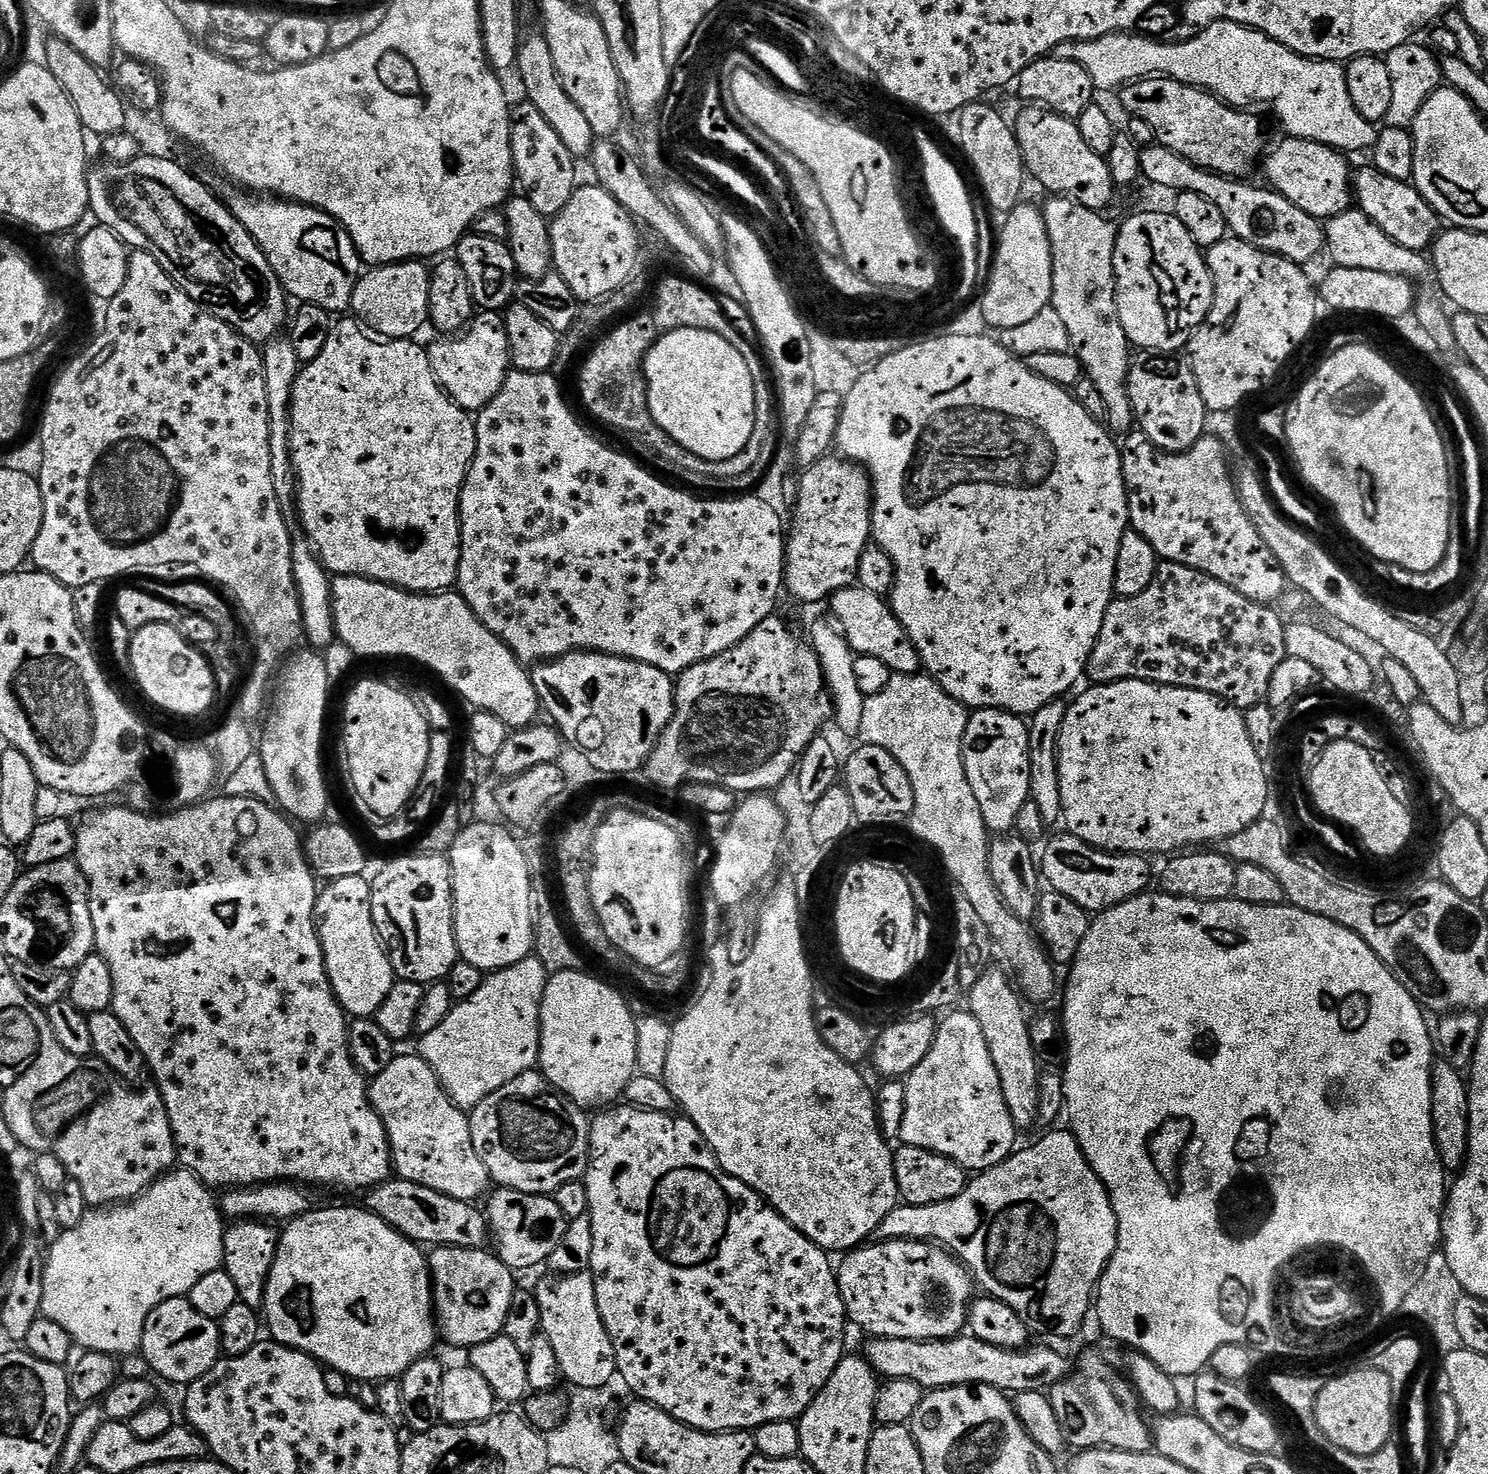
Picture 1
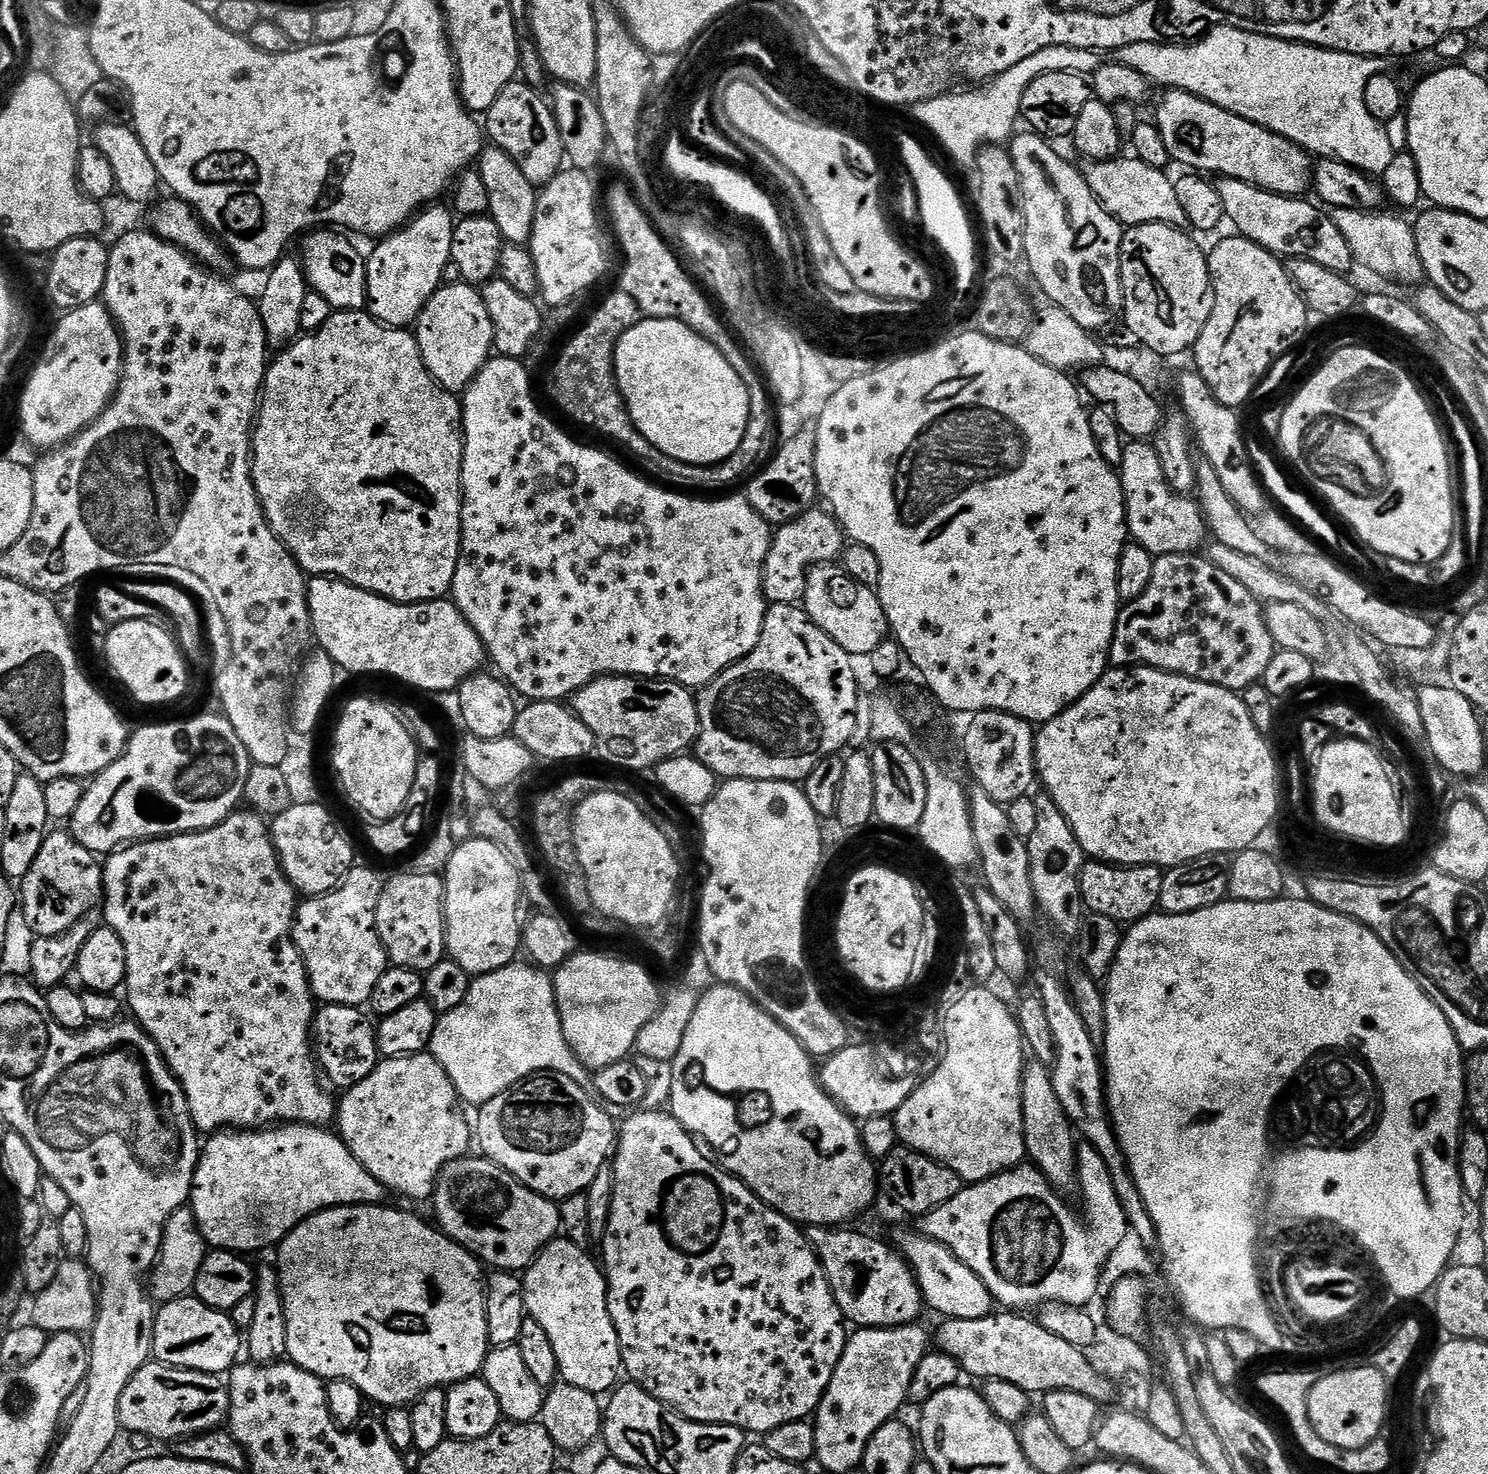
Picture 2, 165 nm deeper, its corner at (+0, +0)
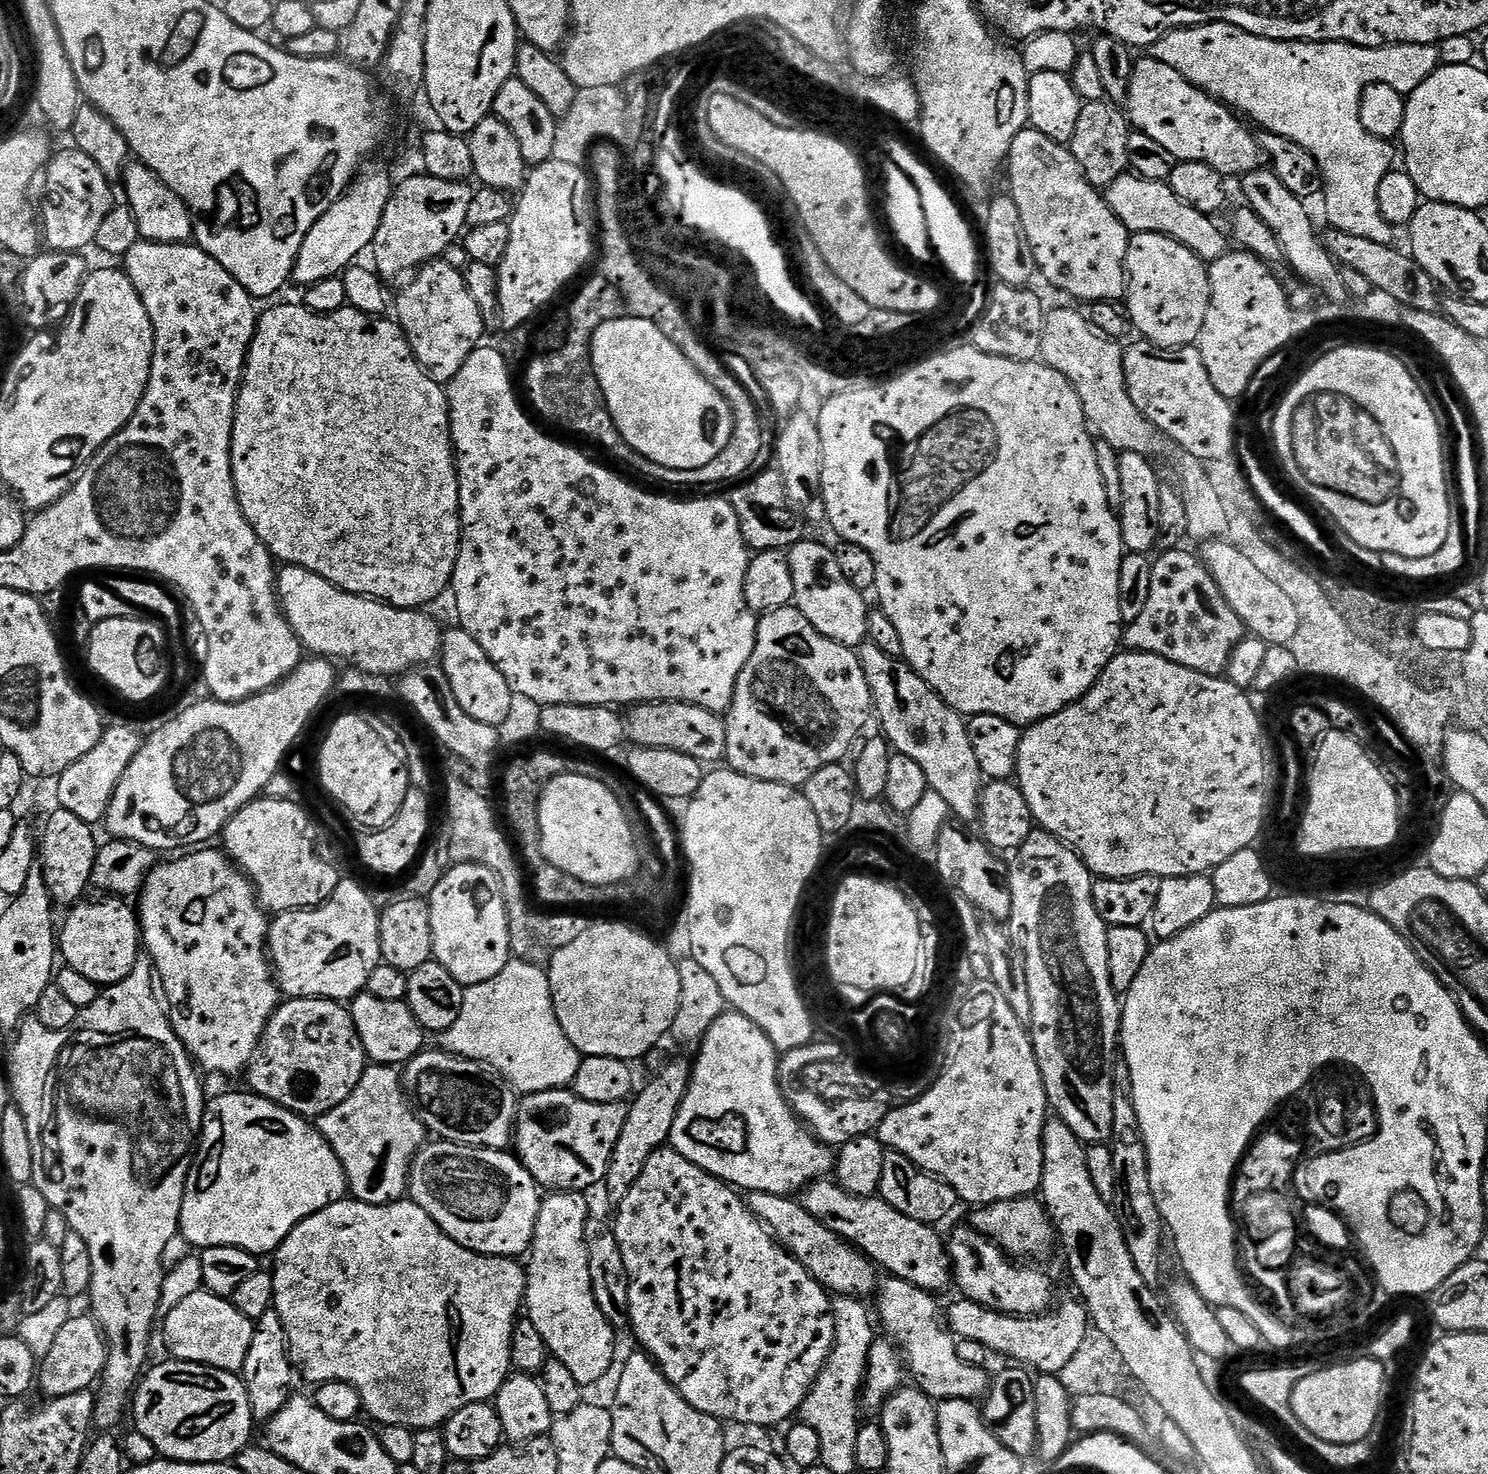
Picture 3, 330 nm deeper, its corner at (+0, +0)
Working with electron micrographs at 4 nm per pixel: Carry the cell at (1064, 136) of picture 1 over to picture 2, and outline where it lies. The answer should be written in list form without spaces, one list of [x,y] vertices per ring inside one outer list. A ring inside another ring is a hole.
[[[1135,158],[1098,160],[1083,165],[1082,171],[1090,190],[1098,197],[1100,204],[1121,225],[1169,224],[1181,230],[1188,228],[1188,219],[1174,194],[1174,180],[1162,168],[1146,166],[1146,162]]]

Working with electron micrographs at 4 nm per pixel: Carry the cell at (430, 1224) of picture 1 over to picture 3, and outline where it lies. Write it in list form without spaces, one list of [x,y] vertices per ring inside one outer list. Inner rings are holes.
[[[251,1090],[243,1091],[228,1092],[225,1096],[216,1096],[213,1100],[211,1097],[207,1101],[204,1109],[204,1127],[200,1133],[196,1159],[192,1166],[192,1173],[188,1175],[186,1190],[182,1198],[179,1235],[182,1237],[182,1240],[184,1236],[185,1242],[193,1244],[196,1250],[213,1248],[214,1246],[234,1246],[247,1252],[253,1252],[258,1258],[264,1258],[267,1252],[268,1255],[275,1253],[276,1249],[280,1247],[280,1243],[294,1230],[294,1226],[298,1226],[303,1220],[310,1218],[318,1210],[345,1199],[349,1195],[348,1179],[338,1154],[334,1154],[330,1142],[326,1142],[326,1138],[321,1134],[319,1127],[315,1123],[309,1122],[305,1117],[294,1114],[290,1110],[286,1110],[282,1106],[278,1106],[274,1102],[256,1095]]]

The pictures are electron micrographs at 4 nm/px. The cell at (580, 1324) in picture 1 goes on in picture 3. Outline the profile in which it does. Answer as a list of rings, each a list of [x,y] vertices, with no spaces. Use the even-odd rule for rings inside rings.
[[[552,1192],[543,1197],[536,1237],[532,1239],[526,1260],[528,1284],[523,1302],[526,1318],[534,1322],[534,1330],[542,1334],[549,1353],[570,1369],[581,1386],[598,1383],[611,1370],[612,1363],[613,1368],[617,1363],[618,1332],[606,1314],[598,1310],[590,1282],[590,1258],[586,1254],[588,1198],[583,1192]]]

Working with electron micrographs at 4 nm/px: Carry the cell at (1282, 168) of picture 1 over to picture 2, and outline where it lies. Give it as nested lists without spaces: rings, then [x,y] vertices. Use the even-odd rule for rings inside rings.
[[[1173,88],[1165,91],[1163,95],[1160,105],[1156,108],[1154,123],[1157,130],[1162,134],[1162,142],[1166,142],[1166,150],[1170,150],[1172,159],[1177,165],[1179,163],[1185,164],[1188,167],[1185,169],[1196,174],[1217,172],[1215,174],[1217,177],[1229,176],[1279,196],[1300,198],[1307,193],[1304,191],[1309,191],[1312,188],[1313,157],[1305,152],[1303,148],[1298,147],[1293,140],[1288,140],[1285,136],[1271,132],[1269,128],[1258,126],[1238,114],[1222,110],[1189,92]]]

